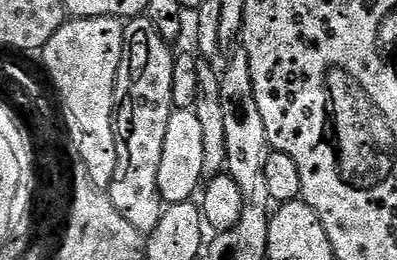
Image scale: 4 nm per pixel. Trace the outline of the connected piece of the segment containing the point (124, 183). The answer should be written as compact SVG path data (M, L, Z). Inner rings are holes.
M139 16L125 23L124 52L118 69L118 83L114 89L116 121L114 133L118 135L116 148L116 172L108 193L116 212L149 236L156 224L160 224L164 203L160 196L160 156L164 156L164 136L168 133L168 116L172 116L172 72L176 57L171 43L160 36L149 18Z

